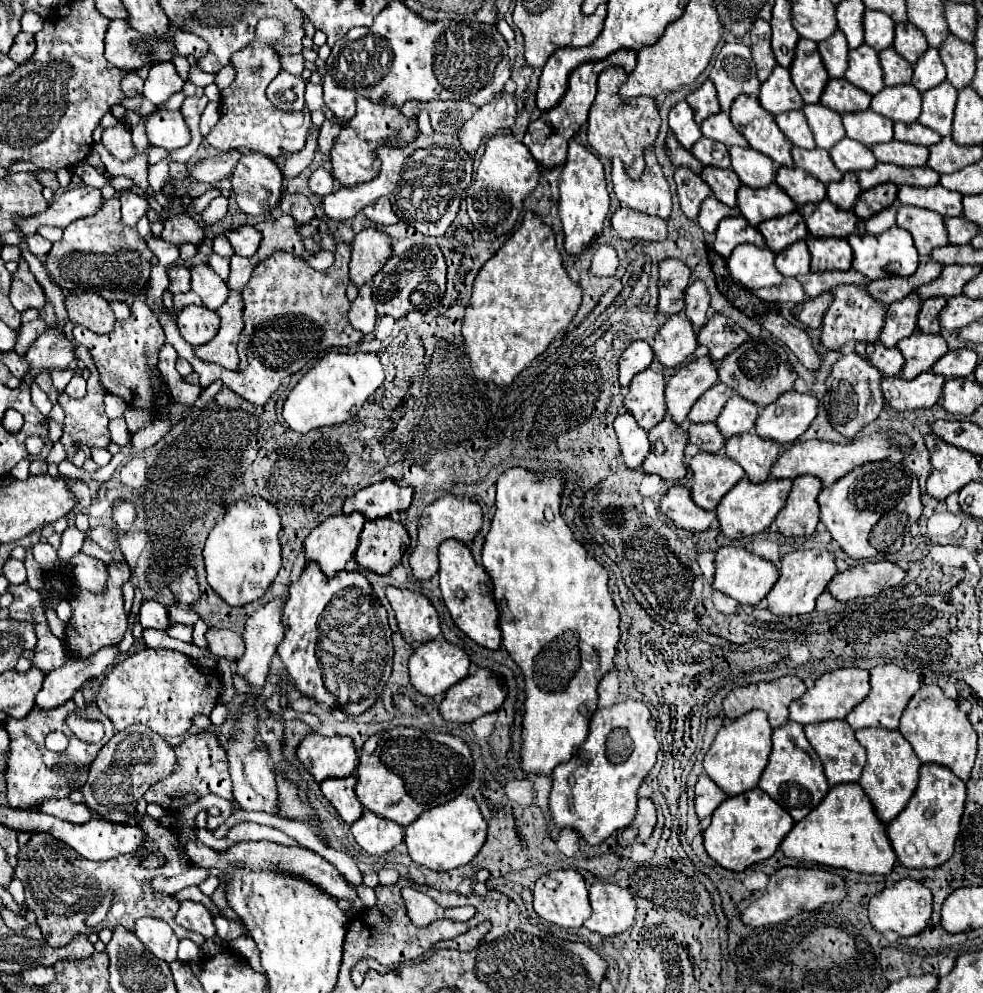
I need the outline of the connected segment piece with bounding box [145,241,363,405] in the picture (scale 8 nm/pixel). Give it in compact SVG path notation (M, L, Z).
M337 241L335 263L323 273L311 269L303 257L295 257L283 251L273 253L265 263L257 265L249 283L243 287L245 329L239 337L241 363L239 369L234 371L197 359L193 346L181 339L177 317L171 315L163 305L163 293L167 291L167 271L163 265L155 265L151 269L151 279L145 287L145 301L159 317L159 323L167 335L167 343L171 343L179 357L187 359L193 365L193 370L199 373L199 383L203 389L209 383L221 380L253 405L265 405L287 375L297 373L321 351L329 347L347 347L363 339L363 333L353 329L347 321L351 305L345 295L345 289L349 285L349 259L351 249L345 243Z

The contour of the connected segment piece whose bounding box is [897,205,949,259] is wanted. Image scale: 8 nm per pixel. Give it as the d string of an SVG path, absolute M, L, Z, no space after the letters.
M901 205L897 211L897 225L913 235L921 259L929 259L935 247L943 247L949 243L943 217L933 211Z

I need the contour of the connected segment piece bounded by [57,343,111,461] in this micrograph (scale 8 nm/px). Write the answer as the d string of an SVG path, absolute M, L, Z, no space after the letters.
M76 343L75 356L77 359L82 360L90 370L91 375L87 379L87 393L83 399L73 399L69 397L67 393L59 393L59 405L63 407L65 411L65 427L63 427L63 437L61 437L61 443L63 447L67 449L67 461L71 461L77 453L77 443L81 445L87 445L87 447L107 447L111 443L109 439L109 419L105 415L105 407L103 407L103 397L105 397L105 391L101 391L101 385L99 385L99 379L97 379L97 369L94 365L94 361L89 351L82 345Z

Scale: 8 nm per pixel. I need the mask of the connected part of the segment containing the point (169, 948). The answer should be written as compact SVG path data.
M141 917L137 919L135 933L159 959L167 963L177 960L179 939L165 921L155 917Z

